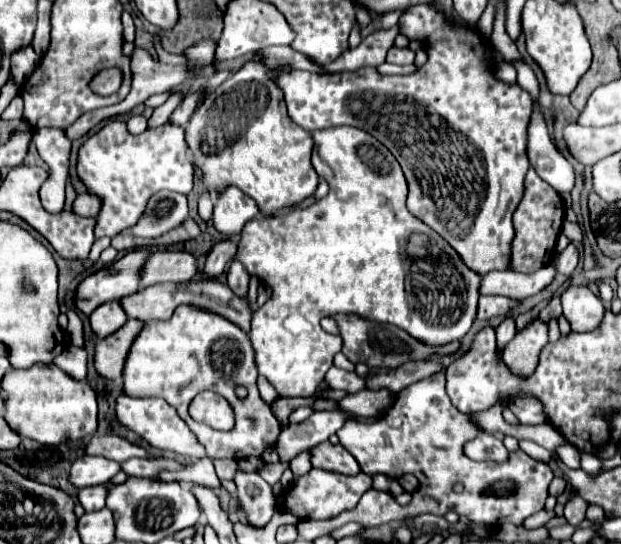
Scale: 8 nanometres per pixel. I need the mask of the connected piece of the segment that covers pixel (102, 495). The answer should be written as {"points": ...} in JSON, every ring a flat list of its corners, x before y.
{"points":[[95,485,95,487,79,489,79,503,85,507,85,511,99,511,99,509,105,507,107,491,109,489,105,485]]}

